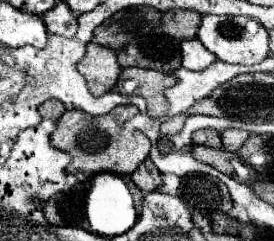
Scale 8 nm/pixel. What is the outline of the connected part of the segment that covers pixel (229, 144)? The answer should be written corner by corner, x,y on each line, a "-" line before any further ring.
228,128
222,132
222,144
224,144
224,150
228,152
238,152
240,146
248,140
248,132
246,130
238,130
238,128

